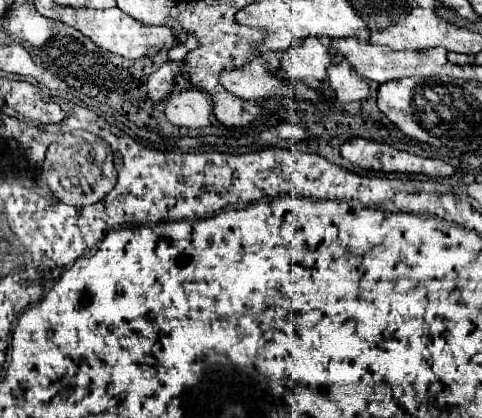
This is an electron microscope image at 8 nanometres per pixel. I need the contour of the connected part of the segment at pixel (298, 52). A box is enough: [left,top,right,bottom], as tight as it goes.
[275,38,333,80]

